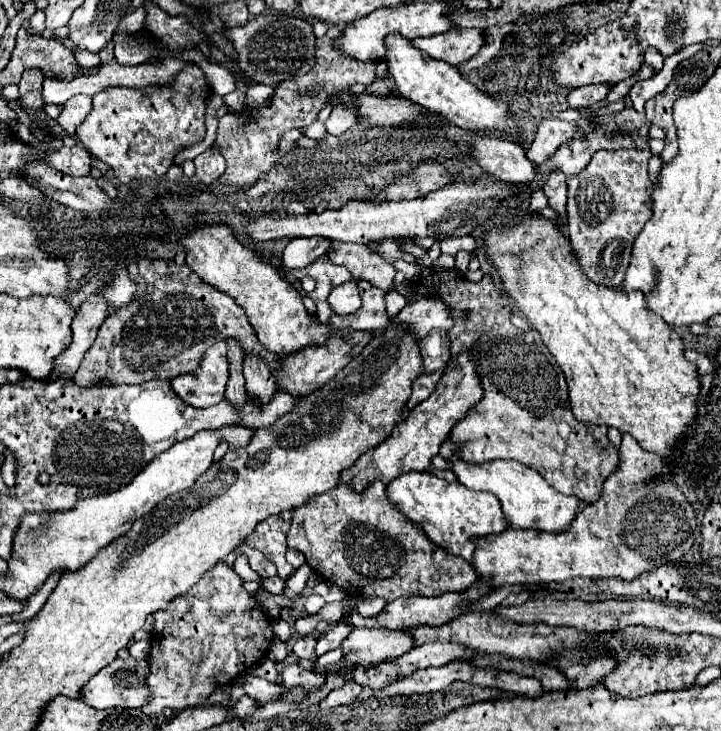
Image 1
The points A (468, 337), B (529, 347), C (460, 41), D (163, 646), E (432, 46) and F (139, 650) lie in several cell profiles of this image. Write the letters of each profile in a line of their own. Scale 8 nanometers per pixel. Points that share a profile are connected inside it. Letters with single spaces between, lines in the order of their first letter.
A B
C E
D
F

